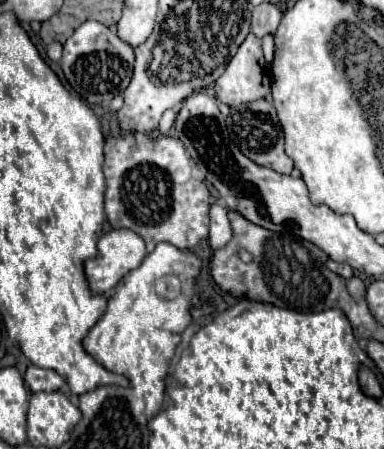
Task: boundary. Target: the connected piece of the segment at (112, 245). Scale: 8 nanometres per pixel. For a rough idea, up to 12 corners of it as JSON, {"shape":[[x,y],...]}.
{"shape":[[111,230],[83,264],[91,294],[111,294],[143,262],[143,238]]}

